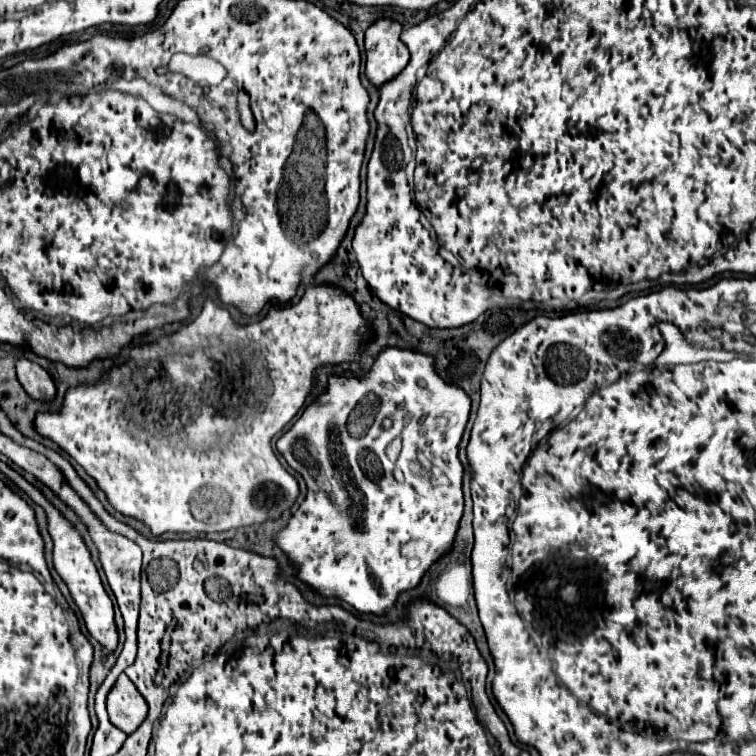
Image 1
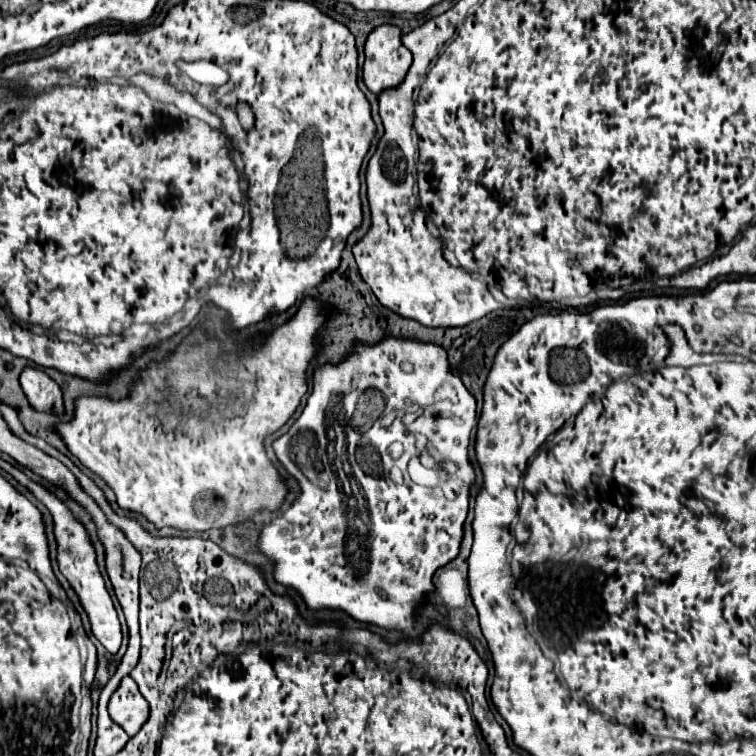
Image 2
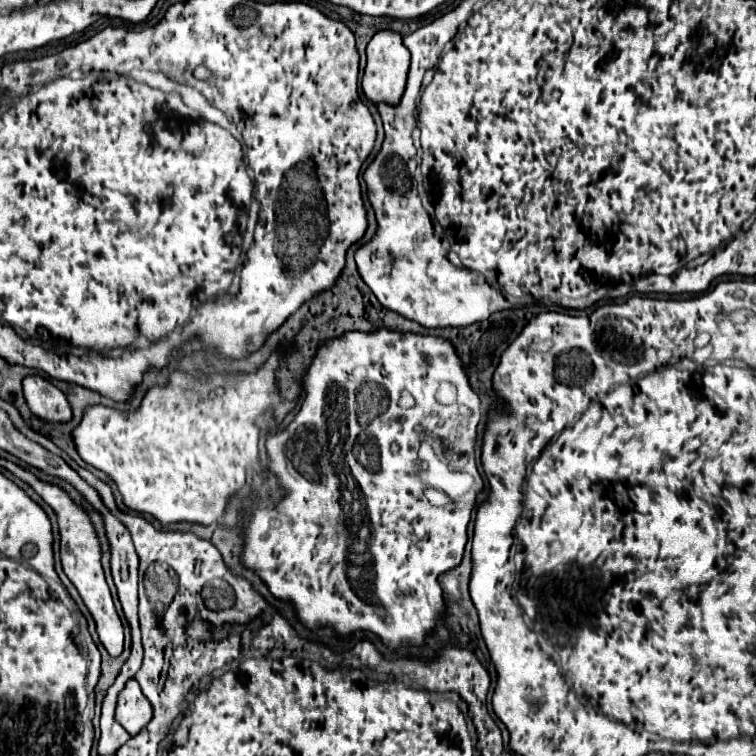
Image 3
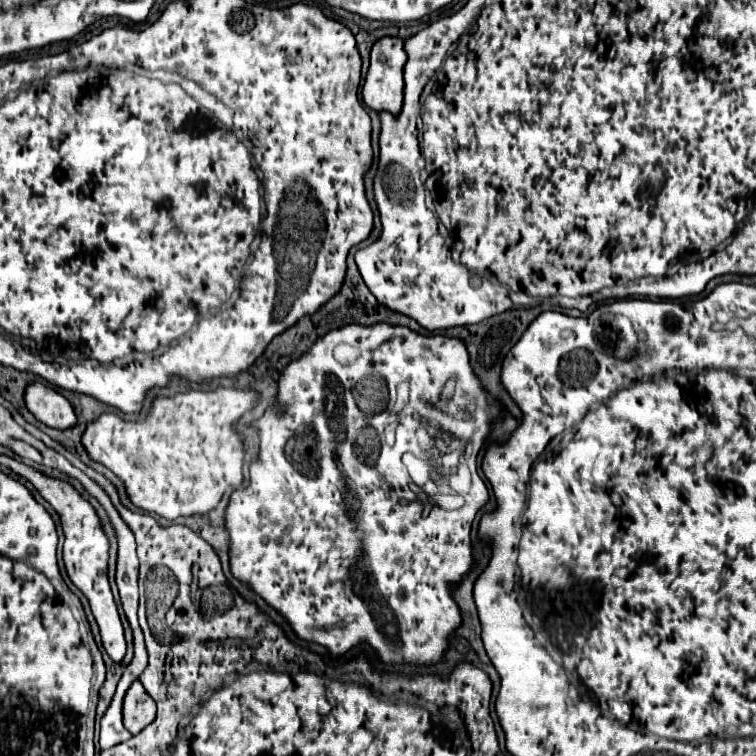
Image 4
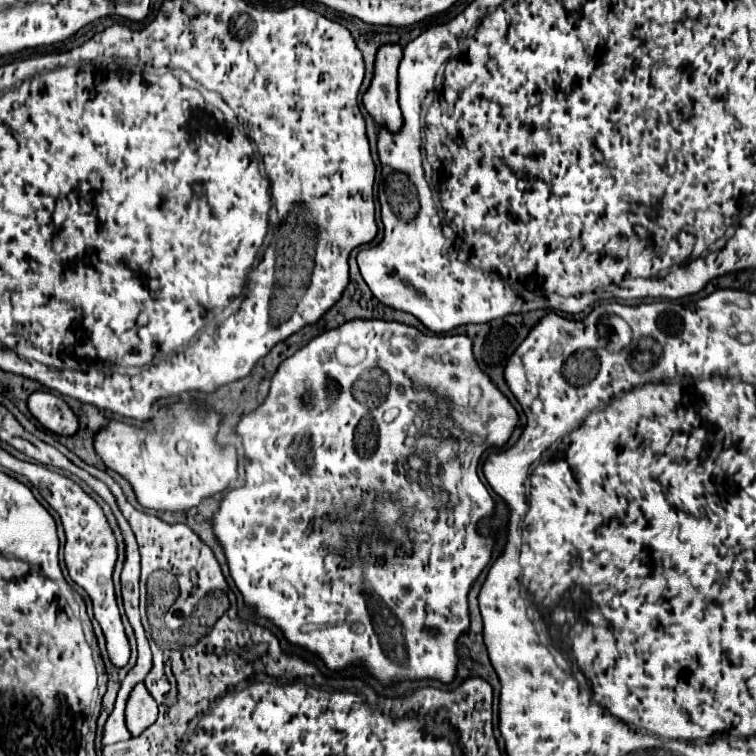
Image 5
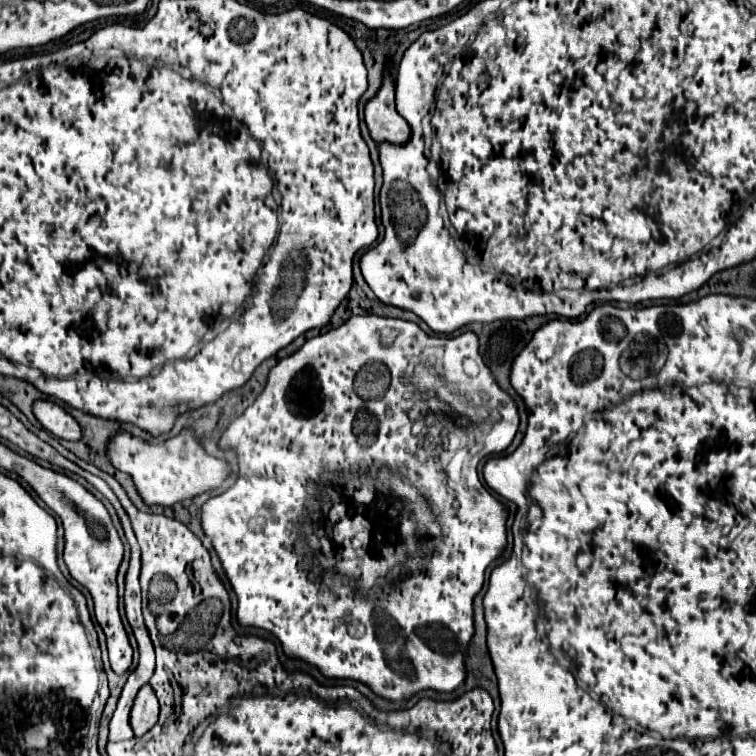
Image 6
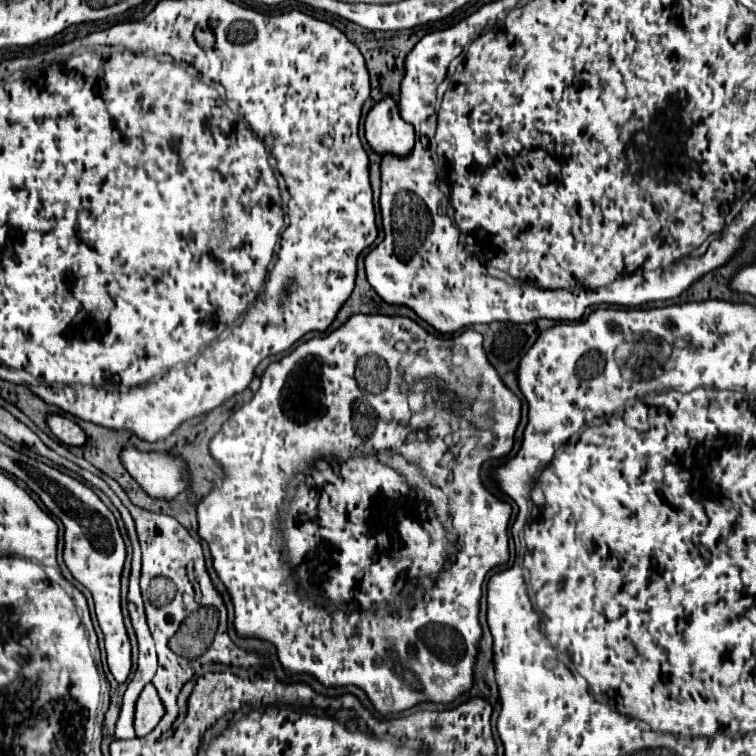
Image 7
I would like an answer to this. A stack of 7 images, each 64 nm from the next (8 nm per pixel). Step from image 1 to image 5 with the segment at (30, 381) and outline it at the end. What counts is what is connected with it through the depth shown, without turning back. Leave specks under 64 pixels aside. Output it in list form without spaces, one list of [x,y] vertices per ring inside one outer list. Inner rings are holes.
[[[36,390],[32,398],[28,398],[30,414],[50,432],[60,436],[72,436],[78,430],[78,418],[72,408],[50,390]]]

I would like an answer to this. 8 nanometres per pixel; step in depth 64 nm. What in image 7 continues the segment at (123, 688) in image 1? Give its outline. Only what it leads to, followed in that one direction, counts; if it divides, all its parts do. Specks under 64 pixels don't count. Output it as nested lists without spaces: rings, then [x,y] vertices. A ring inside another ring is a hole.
[[[146,684],[136,702],[136,714],[134,714],[136,736],[142,738],[142,736],[150,734],[156,728],[156,724],[160,722],[162,714],[164,714],[164,706],[156,694],[156,688],[152,684]]]

